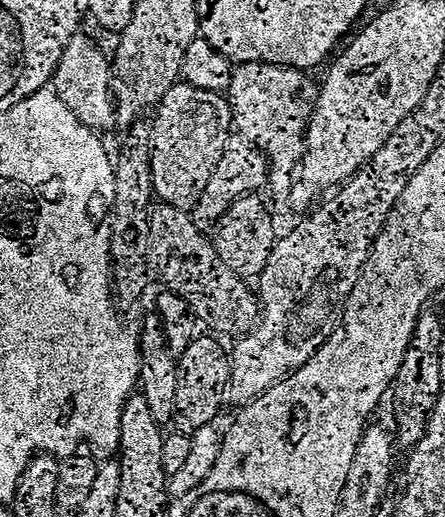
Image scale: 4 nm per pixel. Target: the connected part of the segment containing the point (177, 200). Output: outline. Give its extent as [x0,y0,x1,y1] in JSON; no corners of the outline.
[153,82,235,212]

